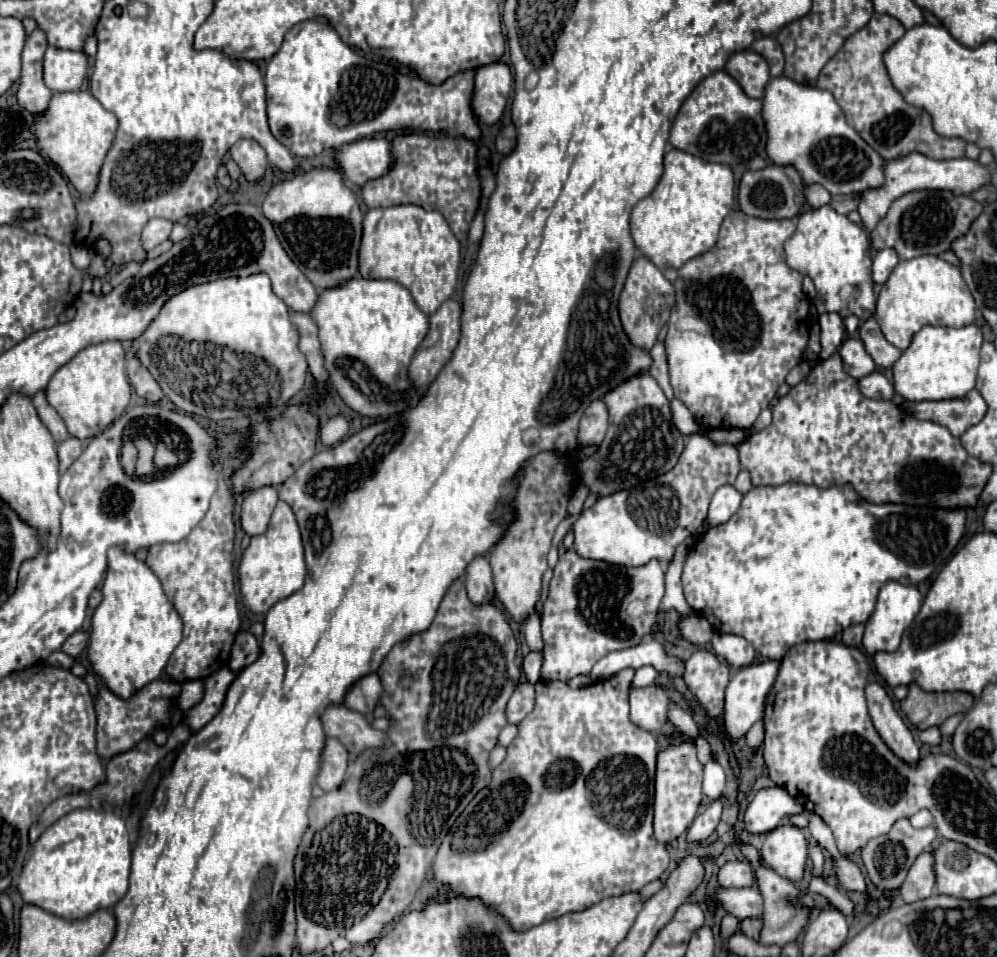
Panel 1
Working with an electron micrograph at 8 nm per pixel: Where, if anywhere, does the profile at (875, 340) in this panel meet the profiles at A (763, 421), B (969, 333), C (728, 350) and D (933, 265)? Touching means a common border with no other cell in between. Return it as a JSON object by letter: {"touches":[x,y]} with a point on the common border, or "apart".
{"A":"apart","B":{"touches":[895,362]},"C":"apart","D":{"touches":[885,336]}}

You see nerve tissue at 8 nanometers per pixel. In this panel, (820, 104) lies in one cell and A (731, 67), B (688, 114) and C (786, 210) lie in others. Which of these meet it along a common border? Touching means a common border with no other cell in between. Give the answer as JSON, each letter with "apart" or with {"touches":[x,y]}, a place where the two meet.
{"A":{"touches":[765,88]},"B":{"touches":[765,130]},"C":{"touches":[792,167]}}

